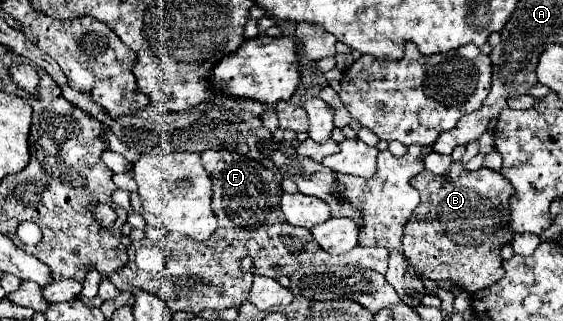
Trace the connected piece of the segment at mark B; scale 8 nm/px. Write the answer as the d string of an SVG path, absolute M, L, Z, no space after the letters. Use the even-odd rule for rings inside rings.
M478 140L472 141L466 146L463 161L455 161L449 173L435 175L425 169L411 179L411 185L421 195L421 205L413 211L401 239L405 257L421 277L461 283L469 295L503 277L499 249L513 239L513 233L509 233L509 197L513 193L509 181L505 181L499 171L485 167L477 171L463 169L463 163L470 161L479 150Z

